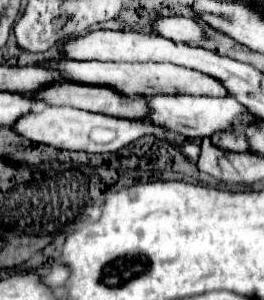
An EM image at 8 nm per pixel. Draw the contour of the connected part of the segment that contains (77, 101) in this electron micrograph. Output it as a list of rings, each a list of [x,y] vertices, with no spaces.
[[[57,82],[25,94],[29,100],[47,106],[71,106],[87,112],[97,112],[115,118],[143,118],[147,114],[145,102],[125,102],[119,94],[107,86],[89,86],[75,82]]]

